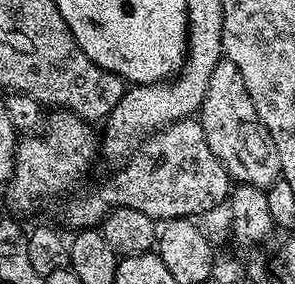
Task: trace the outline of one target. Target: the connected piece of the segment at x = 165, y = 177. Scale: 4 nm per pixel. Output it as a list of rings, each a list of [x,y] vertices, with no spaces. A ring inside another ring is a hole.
[[[196,118],[179,120],[176,124],[167,124],[165,128],[153,132],[142,141],[123,167],[114,172],[116,173],[109,180],[102,181],[93,192],[80,192],[73,200],[65,202],[63,223],[69,229],[95,228],[113,208],[142,210],[142,214],[151,216],[157,222],[200,218],[203,212],[214,211],[220,203],[221,207],[230,196],[228,172],[220,160],[214,158],[214,150],[210,150],[210,142],[206,142],[206,134]]]

